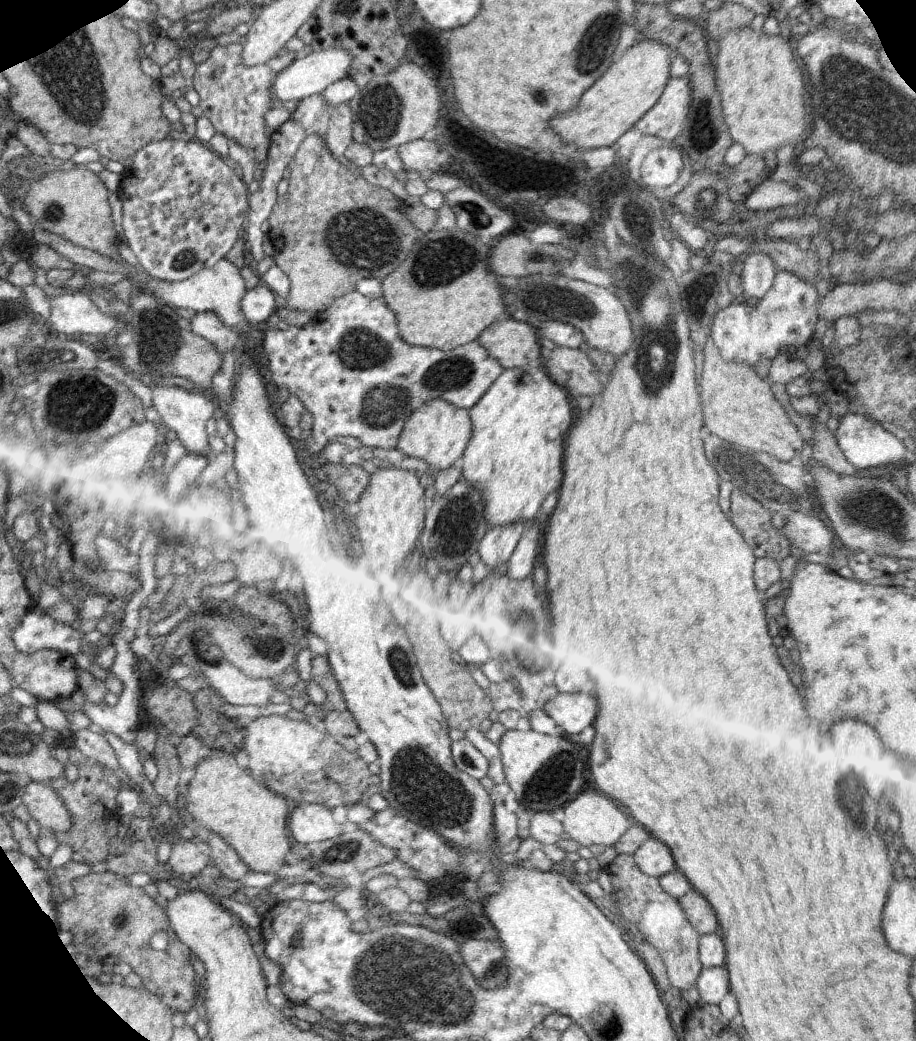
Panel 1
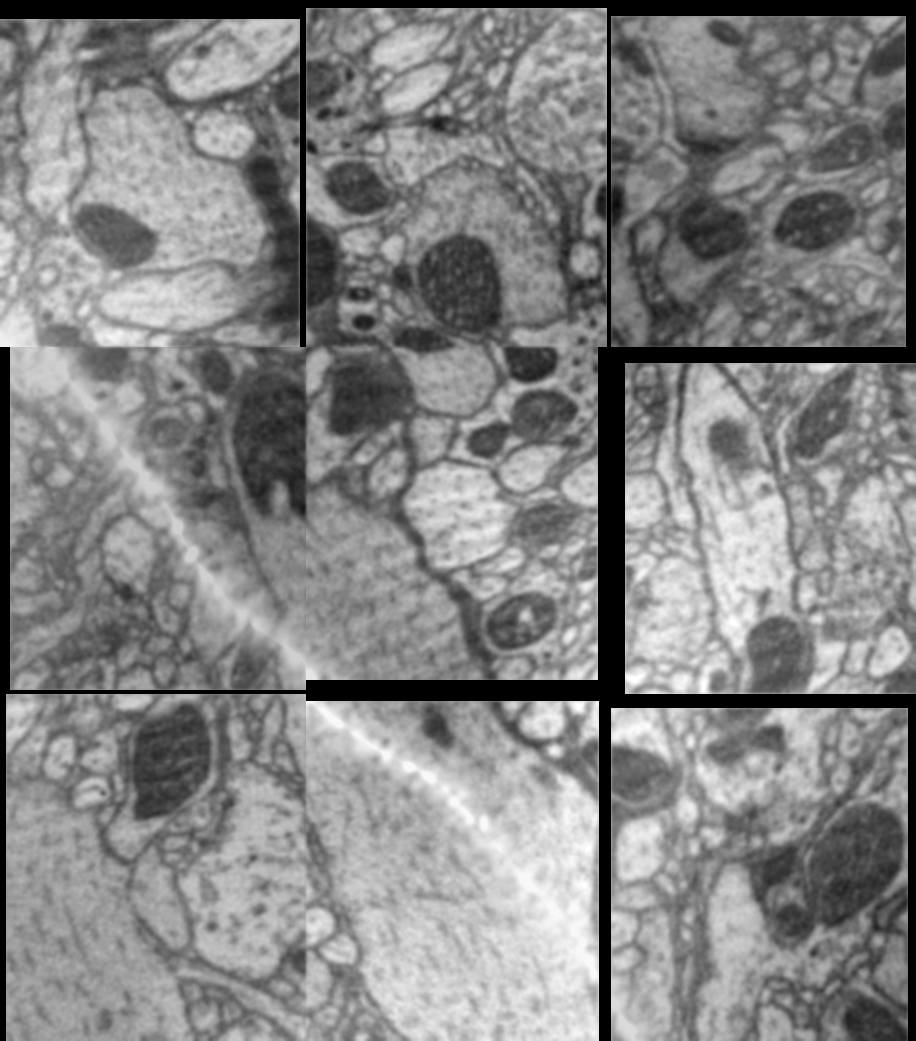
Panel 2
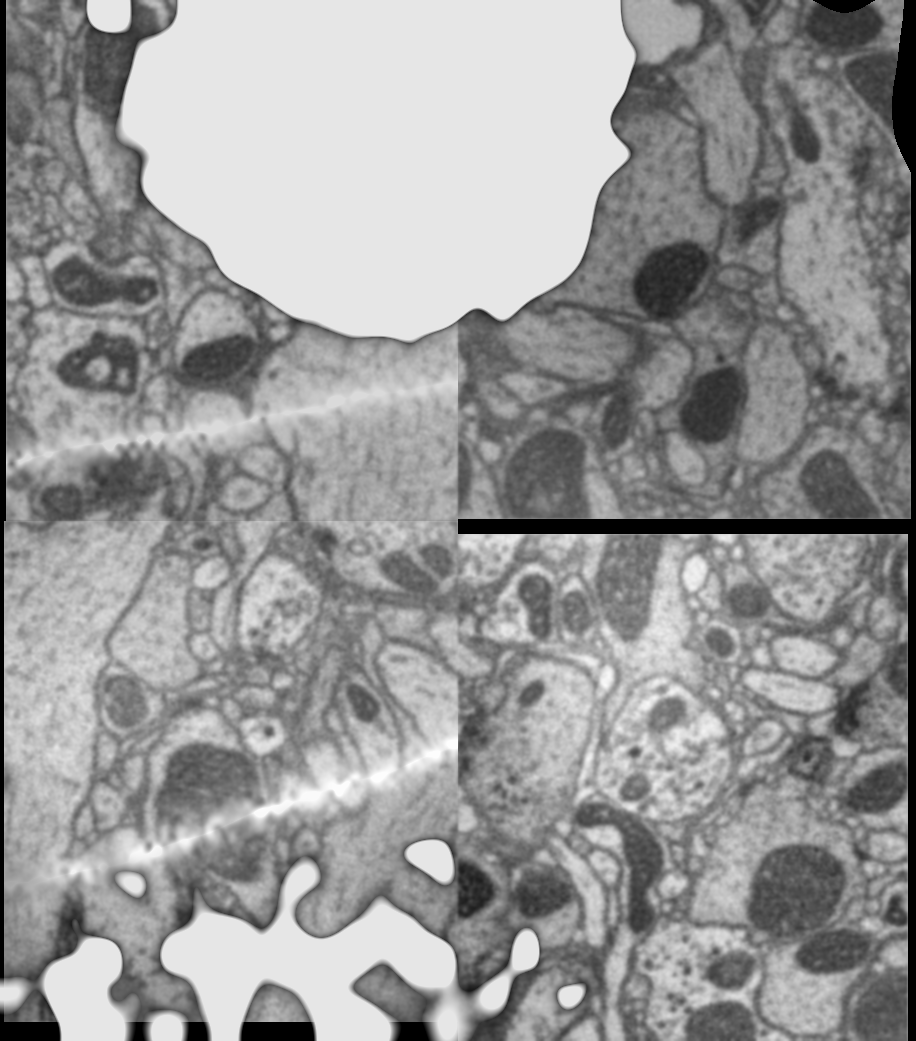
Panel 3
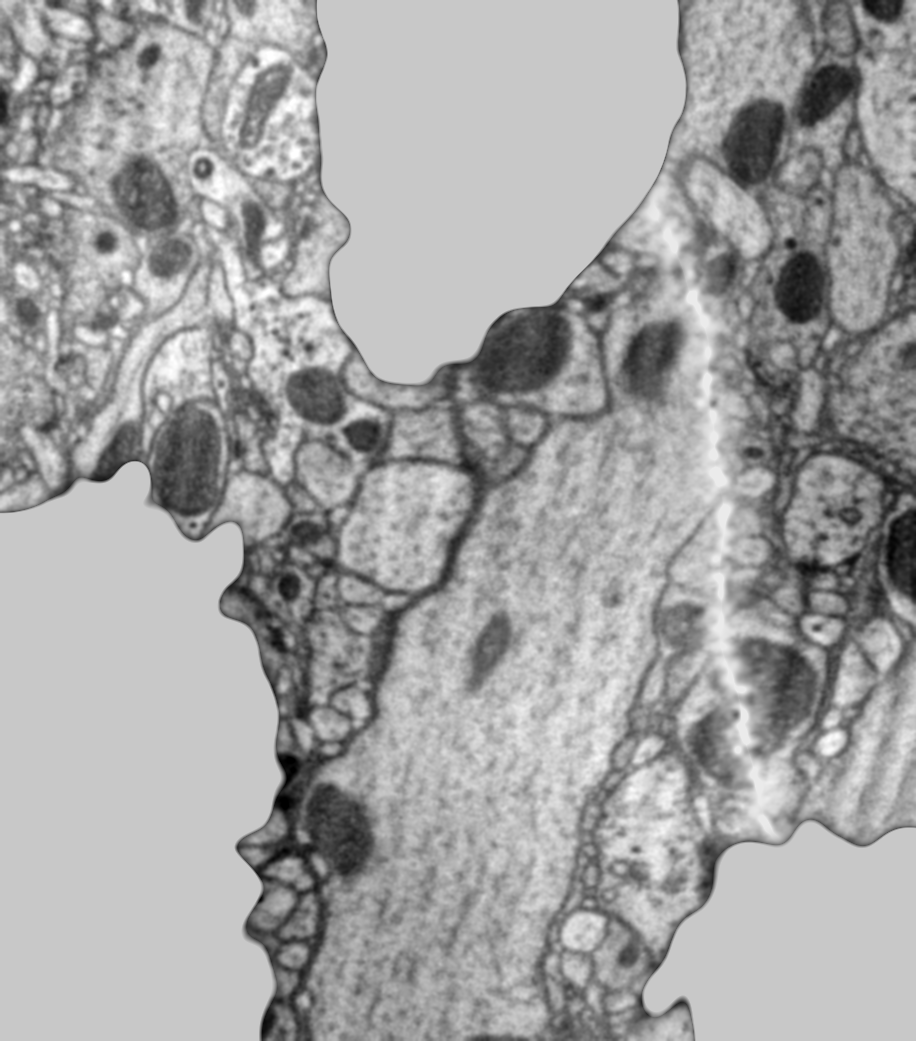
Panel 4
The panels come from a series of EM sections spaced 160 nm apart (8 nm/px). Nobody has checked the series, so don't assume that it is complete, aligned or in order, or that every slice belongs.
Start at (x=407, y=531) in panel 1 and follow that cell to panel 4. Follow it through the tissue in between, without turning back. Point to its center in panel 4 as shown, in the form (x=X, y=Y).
(x=252, y=507)

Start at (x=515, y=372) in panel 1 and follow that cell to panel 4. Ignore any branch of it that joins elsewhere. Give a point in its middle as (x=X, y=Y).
(x=398, y=540)

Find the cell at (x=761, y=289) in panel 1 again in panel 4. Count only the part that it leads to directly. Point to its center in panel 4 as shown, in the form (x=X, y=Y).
(x=757, y=483)

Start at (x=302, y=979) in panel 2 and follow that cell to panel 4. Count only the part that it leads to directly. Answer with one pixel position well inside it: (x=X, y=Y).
(x=621, y=959)

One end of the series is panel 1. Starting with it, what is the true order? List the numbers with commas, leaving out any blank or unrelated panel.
1, 2, 3, 4

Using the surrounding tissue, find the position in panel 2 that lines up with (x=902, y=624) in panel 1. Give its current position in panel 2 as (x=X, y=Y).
(x=212, y=875)

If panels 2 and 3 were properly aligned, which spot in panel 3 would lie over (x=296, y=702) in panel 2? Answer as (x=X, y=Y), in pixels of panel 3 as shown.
(x=71, y=764)

